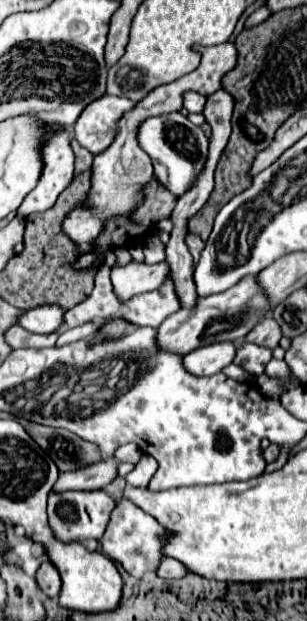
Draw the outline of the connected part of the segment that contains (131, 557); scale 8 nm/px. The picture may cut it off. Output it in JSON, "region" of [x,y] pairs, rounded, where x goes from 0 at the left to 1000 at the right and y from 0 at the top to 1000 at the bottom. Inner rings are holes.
{"region":[[[391,805],[365,824],[358,844],[326,870],[326,879],[332,889],[358,895],[358,902],[391,905],[417,924],[430,924],[436,931],[469,931],[502,924],[502,915],[515,915],[528,902],[528,870],[541,870],[541,853],[515,844],[515,837],[502,837],[456,818],[436,818],[436,812],[423,812],[417,805]]]}

